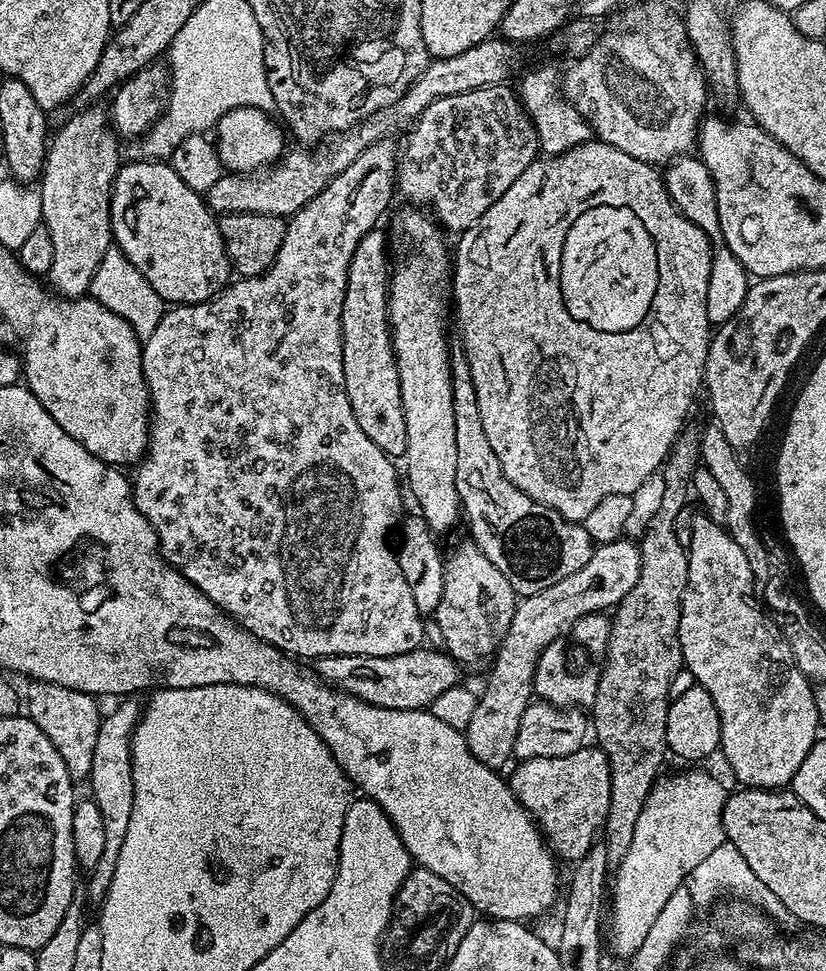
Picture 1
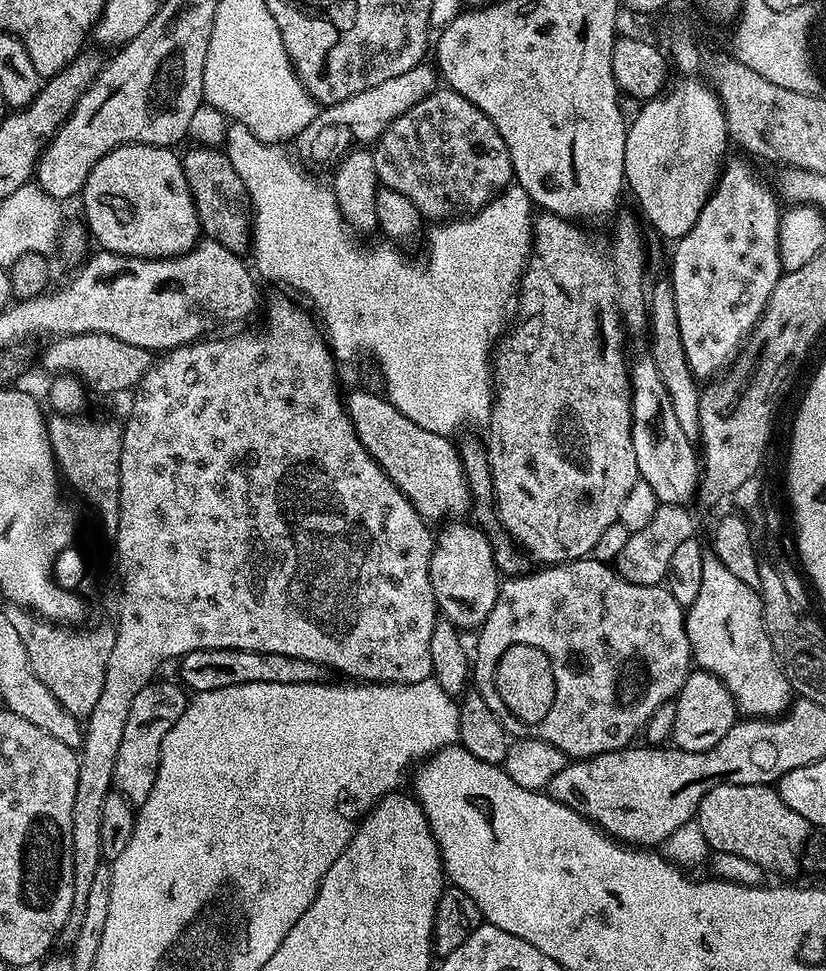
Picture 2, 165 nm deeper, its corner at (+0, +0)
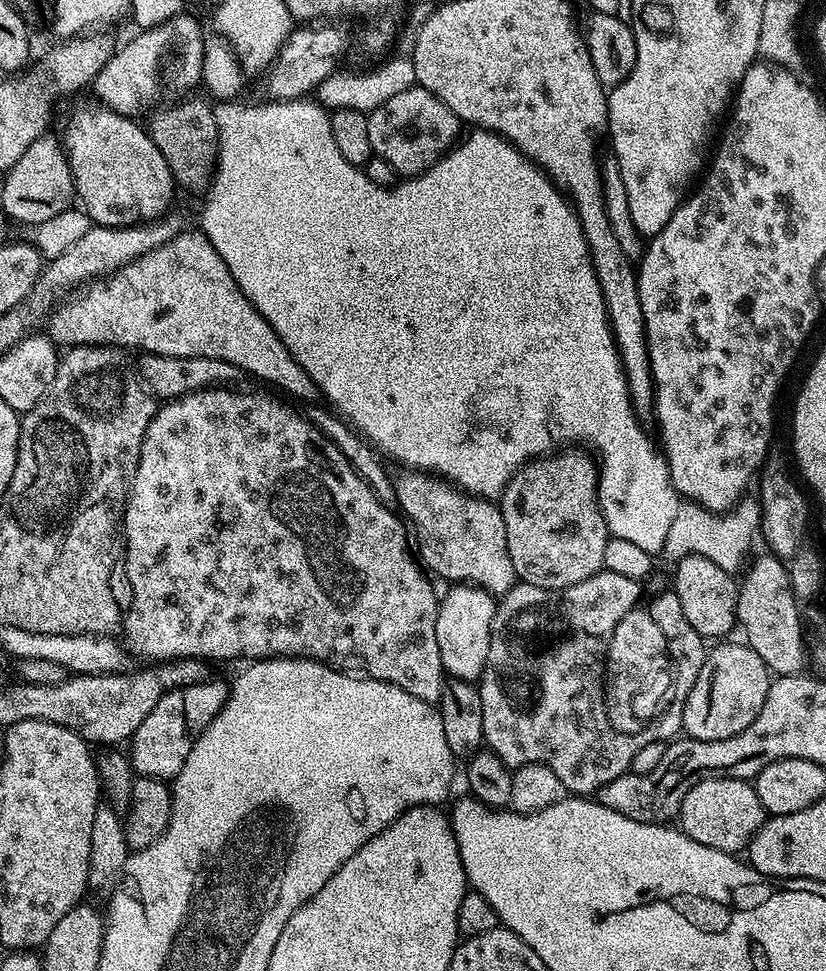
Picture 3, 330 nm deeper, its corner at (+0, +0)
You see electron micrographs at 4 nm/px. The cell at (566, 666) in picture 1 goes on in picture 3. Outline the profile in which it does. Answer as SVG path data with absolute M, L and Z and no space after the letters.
M601 570L586 578L586 582L565 588L543 588L518 582L505 596L499 597L488 659L491 665L499 665L498 675L506 678L509 686L516 688L516 684L520 684L520 688L516 688L516 696L520 696L520 704L528 708L528 724L532 724L532 732L508 732L508 704L482 704L485 745L498 754L498 758L502 758L507 768L515 770L527 764L545 764L554 770L554 774L558 774L558 779L569 794L588 798L599 793L602 786L614 782L614 778L629 771L634 754L638 754L642 746L655 740L668 742L681 735L684 703L694 686L694 678L698 678L698 670L702 670L706 640L698 634L698 630L694 630L694 626L690 626L690 622L686 622L682 602L678 602L675 590L667 590L661 596L654 597L650 605L654 622L658 622L658 630L662 630L666 638L668 655L674 665L674 695L667 705L666 715L653 720L647 728L635 734L619 732L608 720L608 706L604 703L608 643L612 641L618 622L622 622L622 618L626 618L626 614L630 614L641 603L640 587L641 581Z

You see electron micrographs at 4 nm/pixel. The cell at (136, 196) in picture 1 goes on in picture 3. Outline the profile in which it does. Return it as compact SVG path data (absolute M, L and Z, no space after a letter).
M96 102L91 103L82 105L69 118L62 135L62 147L72 171L72 180L76 184L75 199L79 207L93 225L101 228L128 228L132 224L159 219L173 205L174 189L172 171L170 166L166 166L166 158L162 158L162 150L154 146L147 131L141 125L139 128L136 125L139 123L133 117L118 114Z

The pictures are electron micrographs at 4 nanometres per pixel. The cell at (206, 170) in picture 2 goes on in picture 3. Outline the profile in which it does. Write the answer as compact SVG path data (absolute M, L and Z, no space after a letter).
M184 98L167 106L161 106L151 113L152 121L146 124L148 137L162 150L166 166L170 166L172 179L188 192L203 193L214 179L218 155L218 116L207 99Z

